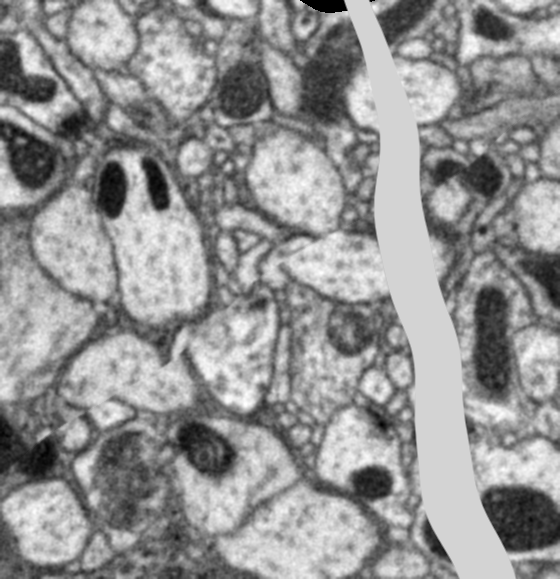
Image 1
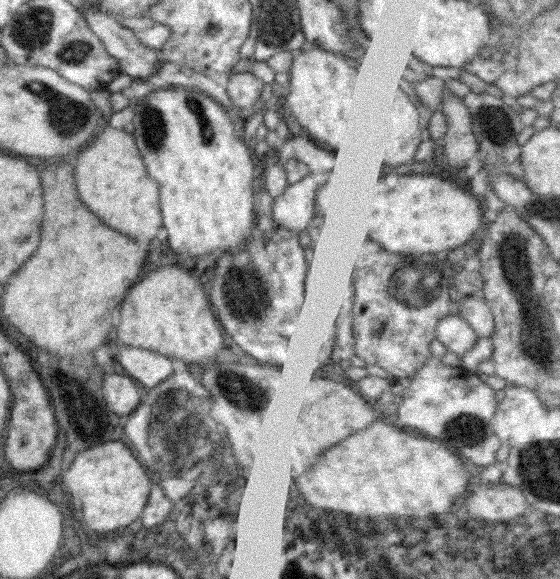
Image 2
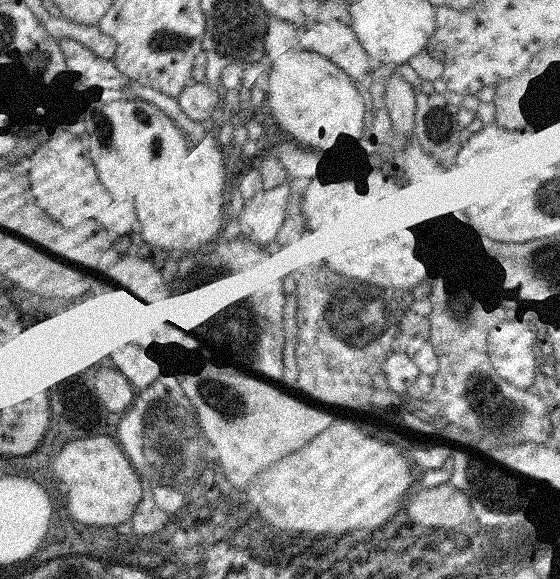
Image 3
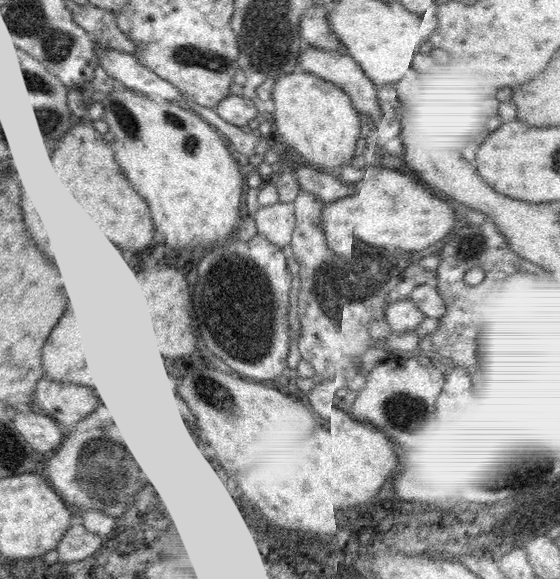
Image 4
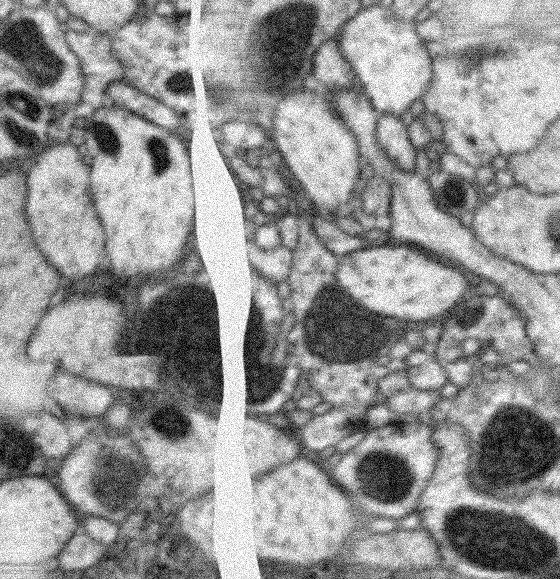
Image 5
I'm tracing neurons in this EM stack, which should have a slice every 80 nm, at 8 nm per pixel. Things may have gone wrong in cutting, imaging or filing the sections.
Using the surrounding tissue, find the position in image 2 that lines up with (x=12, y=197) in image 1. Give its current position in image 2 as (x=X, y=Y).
(x=56, y=150)

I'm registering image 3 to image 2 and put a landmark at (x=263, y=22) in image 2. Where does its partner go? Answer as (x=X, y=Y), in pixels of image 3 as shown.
(x=220, y=32)

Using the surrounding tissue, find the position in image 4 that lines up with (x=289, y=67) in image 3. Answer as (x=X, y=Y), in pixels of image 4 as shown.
(x=294, y=96)

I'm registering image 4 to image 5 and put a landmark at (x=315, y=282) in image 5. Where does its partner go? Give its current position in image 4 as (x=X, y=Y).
(x=312, y=235)

